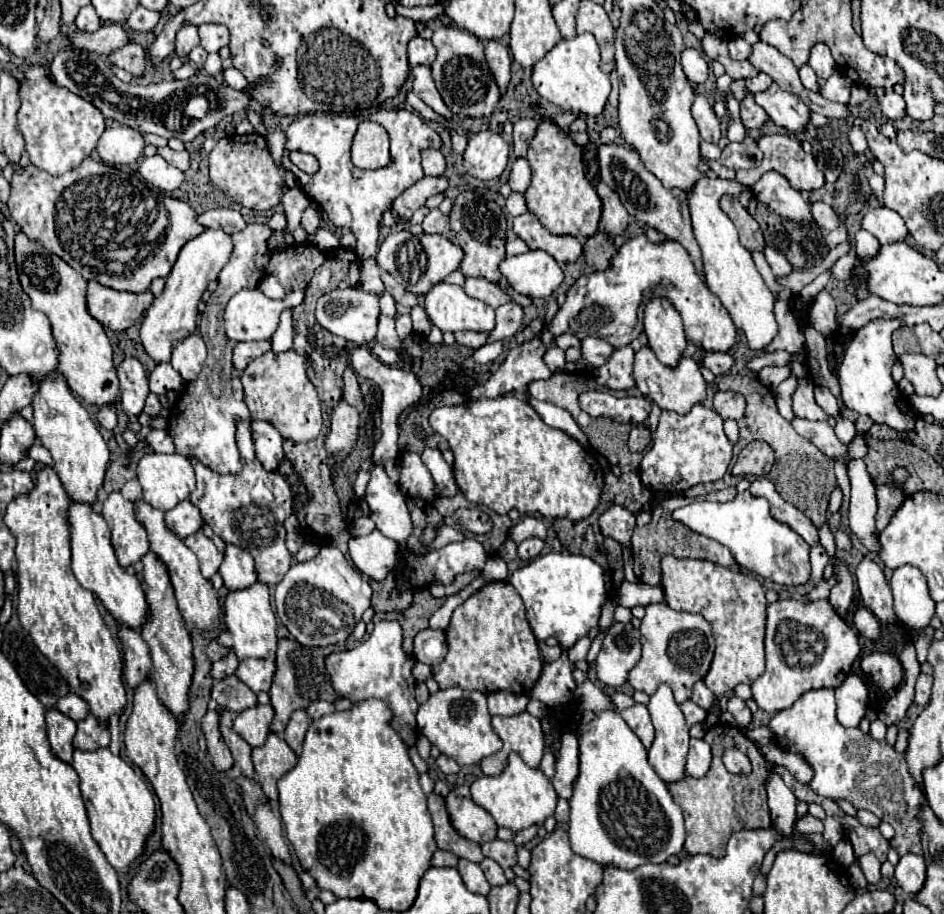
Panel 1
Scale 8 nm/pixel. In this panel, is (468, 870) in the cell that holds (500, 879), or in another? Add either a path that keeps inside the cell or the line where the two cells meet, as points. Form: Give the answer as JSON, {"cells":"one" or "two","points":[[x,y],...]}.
{"cells":"two","points":[[480,864],[480,867],[482,868],[482,871],[484,872],[484,875],[486,876],[486,879],[488,880],[488,883],[491,885],[491,887]]}

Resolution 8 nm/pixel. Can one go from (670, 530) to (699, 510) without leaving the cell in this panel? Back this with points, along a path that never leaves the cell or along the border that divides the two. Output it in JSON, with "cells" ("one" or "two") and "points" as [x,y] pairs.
{"cells":"two","points":[[691,501],[688,505],[676,509],[672,513],[672,517],[676,521],[683,523],[694,533],[713,539],[728,547],[734,556],[736,567]]}

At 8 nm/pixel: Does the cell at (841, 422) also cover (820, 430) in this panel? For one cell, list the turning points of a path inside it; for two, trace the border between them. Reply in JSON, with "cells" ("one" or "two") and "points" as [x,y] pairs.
{"cells":"two","points":[[833,427],[836,436],[838,437],[838,439],[840,439],[841,443],[848,445]]}

